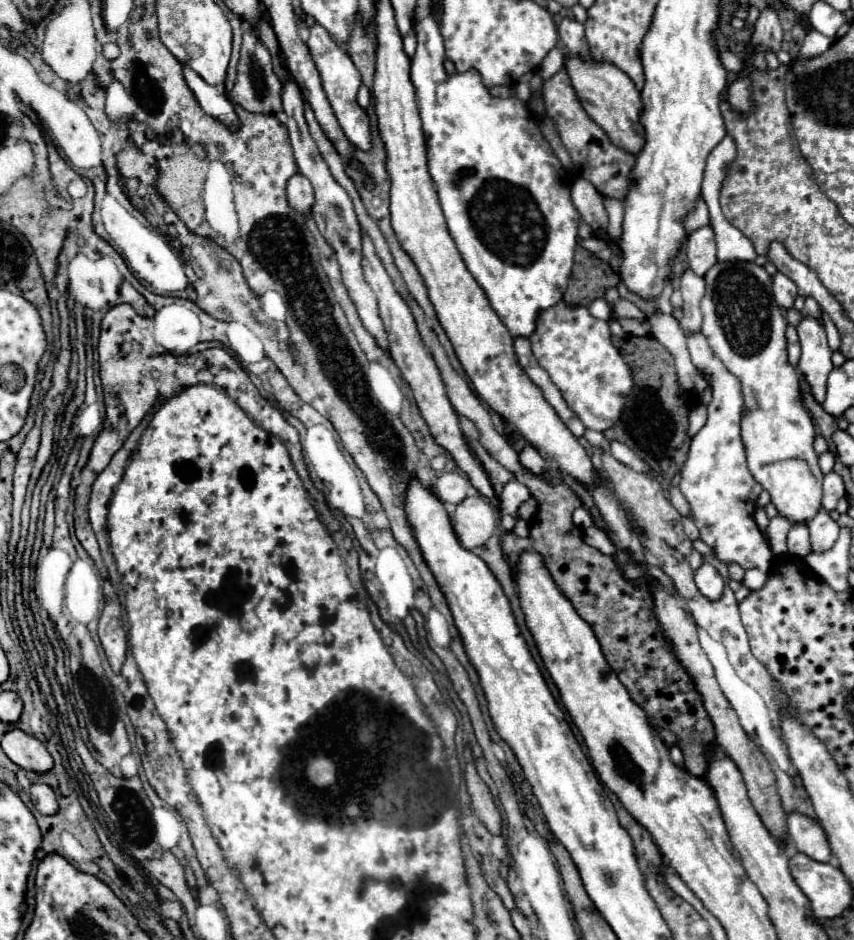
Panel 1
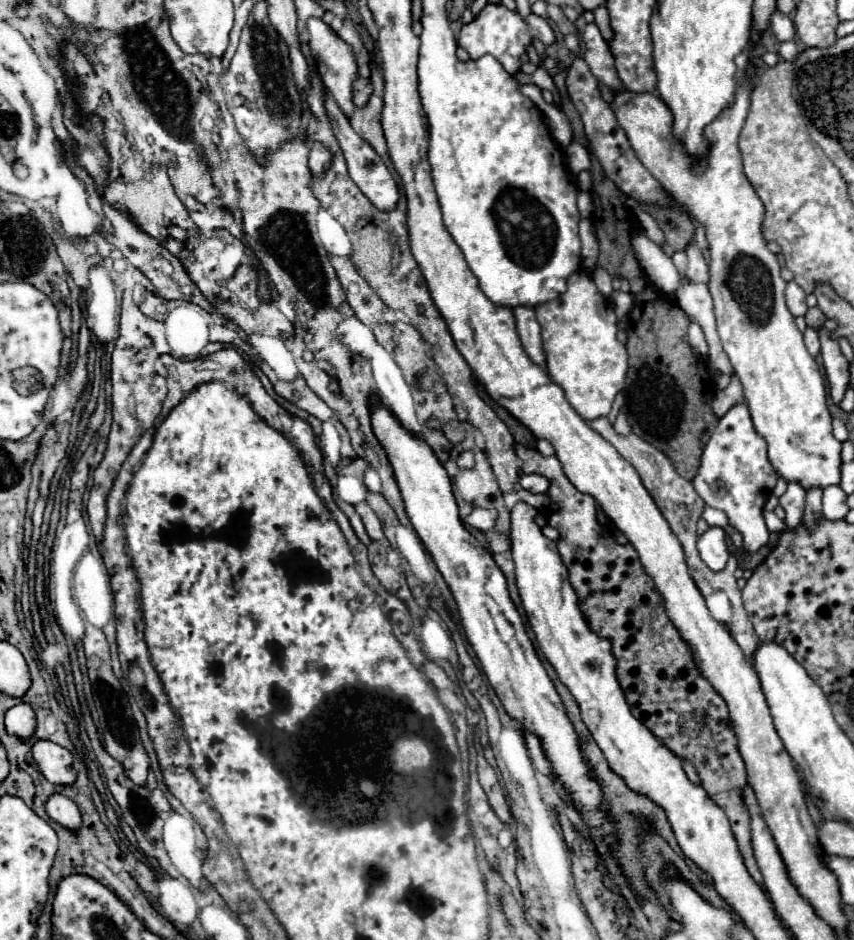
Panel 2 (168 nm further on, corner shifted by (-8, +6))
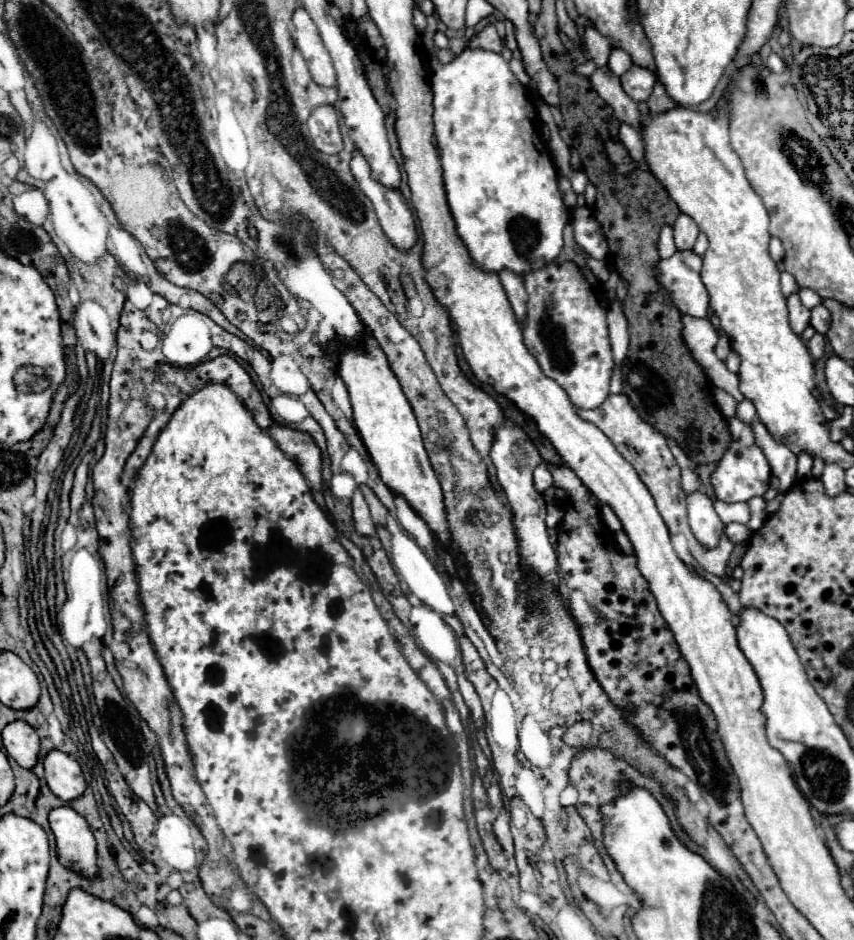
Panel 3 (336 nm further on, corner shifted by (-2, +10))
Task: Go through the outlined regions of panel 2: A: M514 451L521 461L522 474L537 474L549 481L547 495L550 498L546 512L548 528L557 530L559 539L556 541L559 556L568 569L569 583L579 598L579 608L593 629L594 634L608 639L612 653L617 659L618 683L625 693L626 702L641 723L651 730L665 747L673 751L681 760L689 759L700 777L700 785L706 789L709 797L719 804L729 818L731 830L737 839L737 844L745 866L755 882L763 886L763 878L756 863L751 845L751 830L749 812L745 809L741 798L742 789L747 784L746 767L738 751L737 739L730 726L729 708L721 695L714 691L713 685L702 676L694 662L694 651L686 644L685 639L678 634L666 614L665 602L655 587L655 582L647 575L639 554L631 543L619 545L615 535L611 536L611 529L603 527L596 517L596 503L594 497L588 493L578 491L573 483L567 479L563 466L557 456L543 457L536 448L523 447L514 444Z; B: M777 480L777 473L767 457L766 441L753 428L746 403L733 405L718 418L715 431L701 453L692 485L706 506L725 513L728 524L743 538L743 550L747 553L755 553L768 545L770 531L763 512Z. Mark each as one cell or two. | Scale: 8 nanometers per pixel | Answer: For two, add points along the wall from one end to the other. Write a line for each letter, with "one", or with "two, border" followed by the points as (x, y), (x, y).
A: one
B: one

